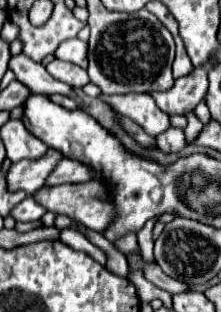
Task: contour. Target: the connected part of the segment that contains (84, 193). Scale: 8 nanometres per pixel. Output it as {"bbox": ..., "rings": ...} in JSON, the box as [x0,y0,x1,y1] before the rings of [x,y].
{"bbox":[32,179,114,231],"rings":[[[96,179],[76,185],[44,185],[40,191],[32,193],[32,197],[44,205],[46,211],[66,215],[94,231],[106,229],[114,217],[106,187]]]}

